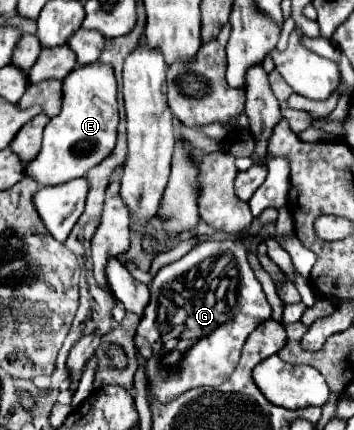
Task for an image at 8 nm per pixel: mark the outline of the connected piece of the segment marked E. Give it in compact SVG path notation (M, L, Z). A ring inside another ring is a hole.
M92 62L90 66L76 66L64 78L62 112L54 116L44 128L42 150L36 160L26 164L26 176L34 178L40 186L58 186L74 178L86 176L86 172L98 166L116 146L118 128L118 102L116 102L116 78L110 64Z

